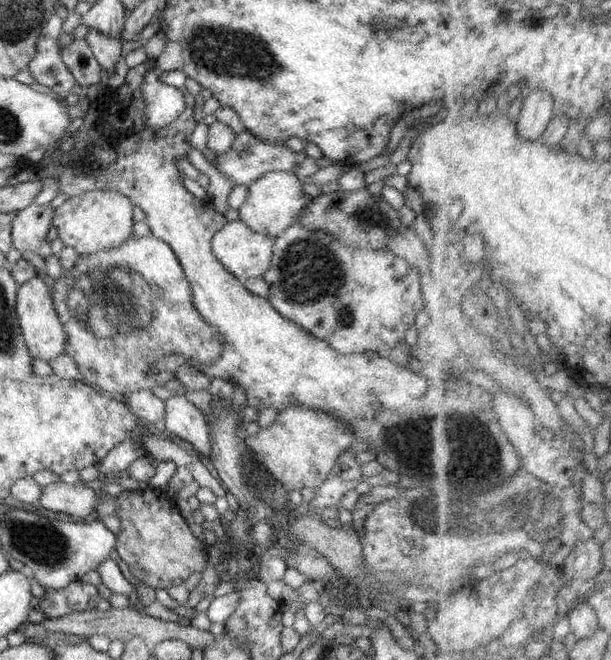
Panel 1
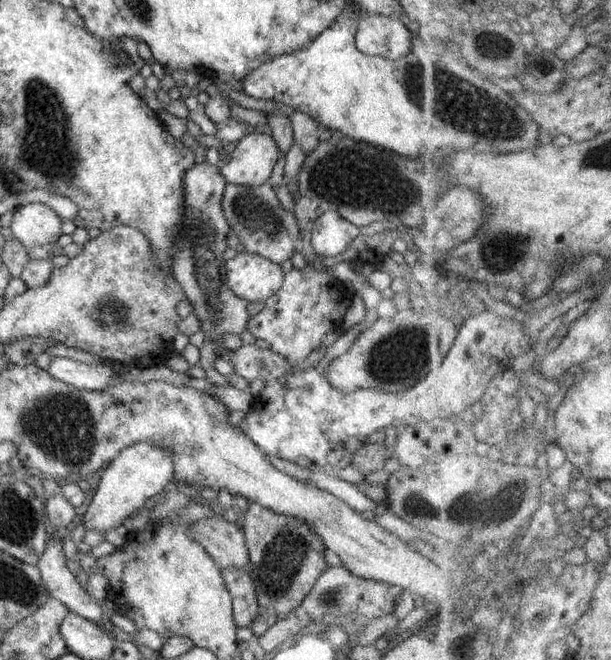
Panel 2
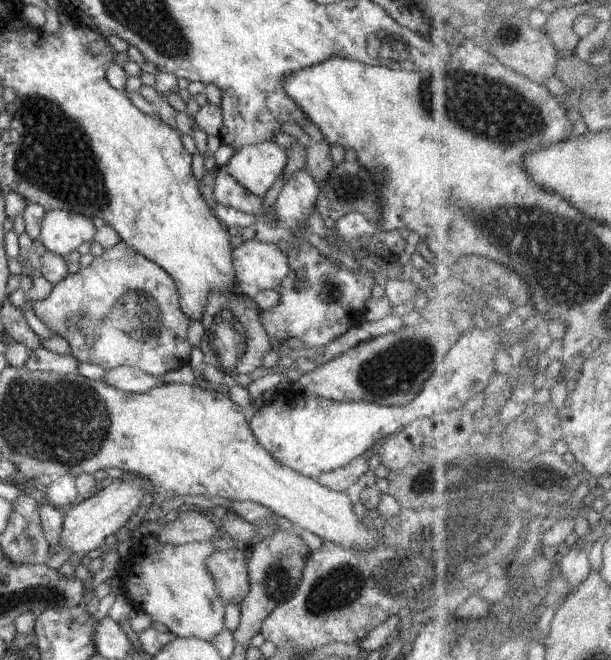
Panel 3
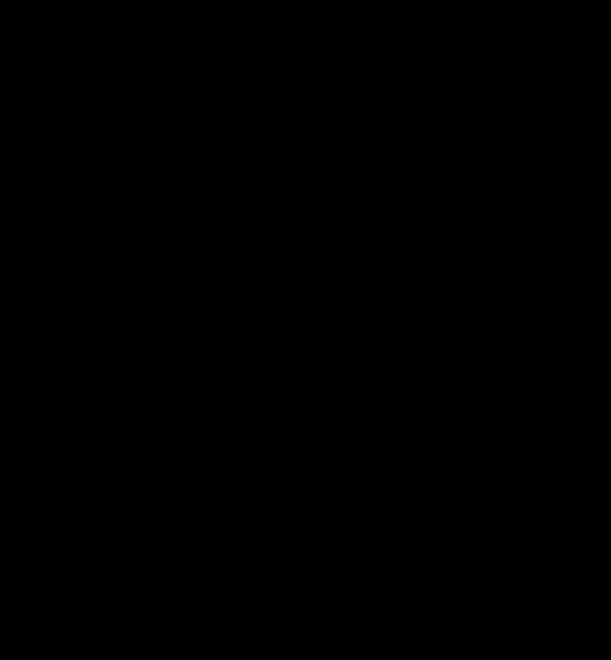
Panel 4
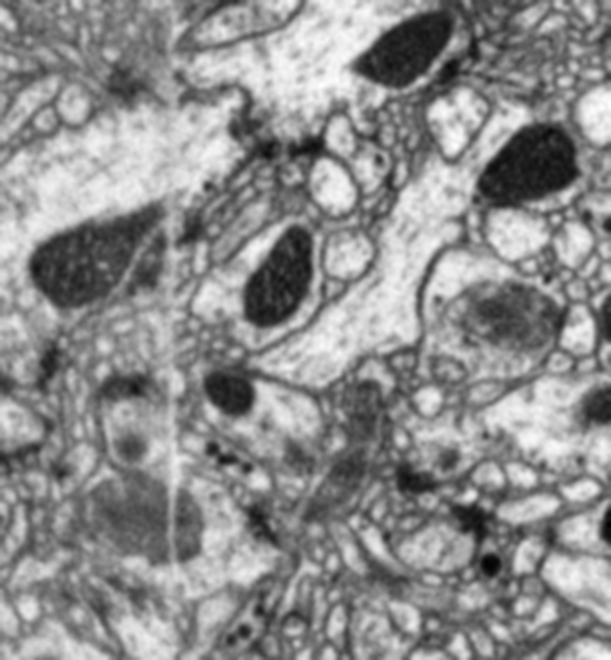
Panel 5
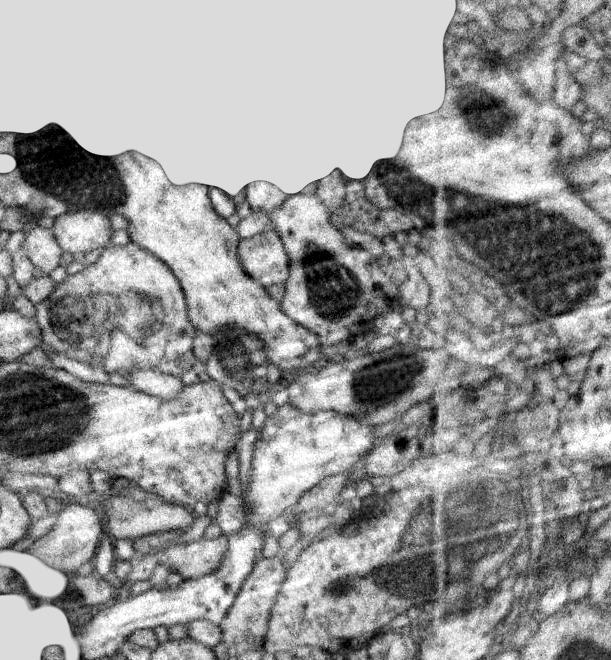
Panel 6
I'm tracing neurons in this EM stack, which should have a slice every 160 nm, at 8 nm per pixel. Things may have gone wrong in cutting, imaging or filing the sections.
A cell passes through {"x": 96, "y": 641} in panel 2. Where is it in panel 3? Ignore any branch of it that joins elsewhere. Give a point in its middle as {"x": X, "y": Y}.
{"x": 111, "y": 642}

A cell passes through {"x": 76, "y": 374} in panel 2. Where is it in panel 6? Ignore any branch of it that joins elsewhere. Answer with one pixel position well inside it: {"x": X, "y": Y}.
{"x": 158, "y": 385}

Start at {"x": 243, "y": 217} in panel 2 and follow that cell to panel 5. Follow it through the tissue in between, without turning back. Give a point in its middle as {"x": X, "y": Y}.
{"x": 372, "y": 165}

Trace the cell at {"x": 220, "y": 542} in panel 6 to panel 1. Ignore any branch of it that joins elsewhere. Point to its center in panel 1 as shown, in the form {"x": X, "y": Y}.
{"x": 157, "y": 545}

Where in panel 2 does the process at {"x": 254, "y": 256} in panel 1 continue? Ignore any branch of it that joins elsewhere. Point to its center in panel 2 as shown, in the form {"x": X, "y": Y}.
{"x": 255, "y": 279}

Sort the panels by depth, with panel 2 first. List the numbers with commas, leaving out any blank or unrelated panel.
2, 3, 6, 5, 1

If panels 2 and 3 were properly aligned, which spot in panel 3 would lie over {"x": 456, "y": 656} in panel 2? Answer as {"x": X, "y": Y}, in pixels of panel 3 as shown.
{"x": 449, "y": 653}

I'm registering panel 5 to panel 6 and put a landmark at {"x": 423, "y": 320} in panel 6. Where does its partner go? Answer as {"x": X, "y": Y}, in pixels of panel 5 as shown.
{"x": 187, "y": 320}

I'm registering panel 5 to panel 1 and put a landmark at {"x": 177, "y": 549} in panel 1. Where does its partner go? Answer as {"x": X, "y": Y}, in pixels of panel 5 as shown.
{"x": 438, "y": 547}

